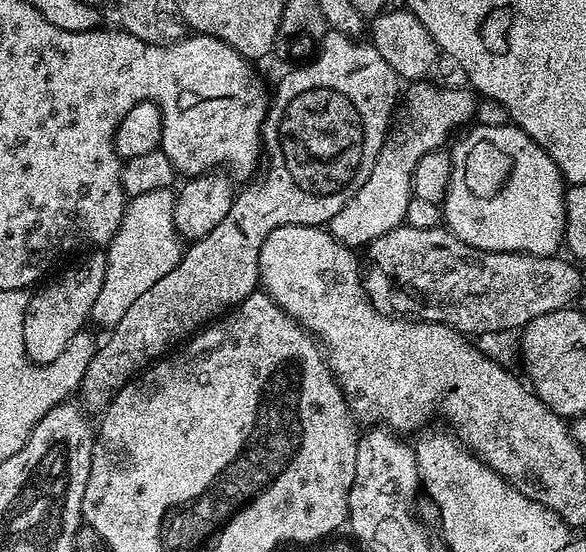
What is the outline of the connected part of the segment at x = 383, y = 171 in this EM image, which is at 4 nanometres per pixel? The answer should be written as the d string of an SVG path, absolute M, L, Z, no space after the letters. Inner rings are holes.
M410 81L404 87L383 148L379 148L375 168L371 168L371 176L367 176L363 188L359 188L359 192L355 192L355 196L351 196L327 223L329 233L337 242L350 248L365 248L370 242L379 240L379 236L402 225L407 216L407 204L414 198L415 164L419 164L427 152L442 149L476 112L478 99L472 89L452 90L449 86L432 86L429 82Z

